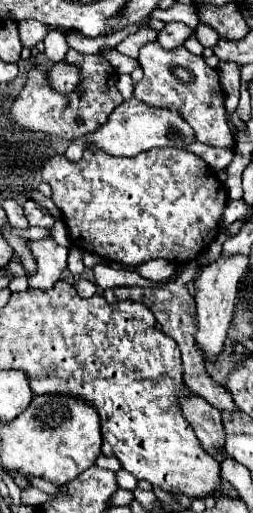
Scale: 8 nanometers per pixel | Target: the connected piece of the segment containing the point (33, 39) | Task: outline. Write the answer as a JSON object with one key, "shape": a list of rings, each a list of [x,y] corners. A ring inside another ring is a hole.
{"shape":[[[18,21],[18,33],[20,33],[20,41],[24,47],[32,49],[36,43],[44,41],[44,37],[50,33],[50,31],[58,31],[62,35],[66,35],[66,29],[62,27],[46,27],[44,23],[38,23],[38,21]]]}

